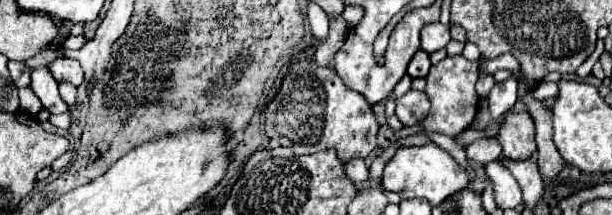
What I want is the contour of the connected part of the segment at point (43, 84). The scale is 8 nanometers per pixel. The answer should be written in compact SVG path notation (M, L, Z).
M34 67L30 75L32 75L30 89L38 95L38 99L42 101L42 107L46 111L50 111L50 113L68 111L68 105L60 99L58 81L54 81L54 77L52 77L48 67Z

